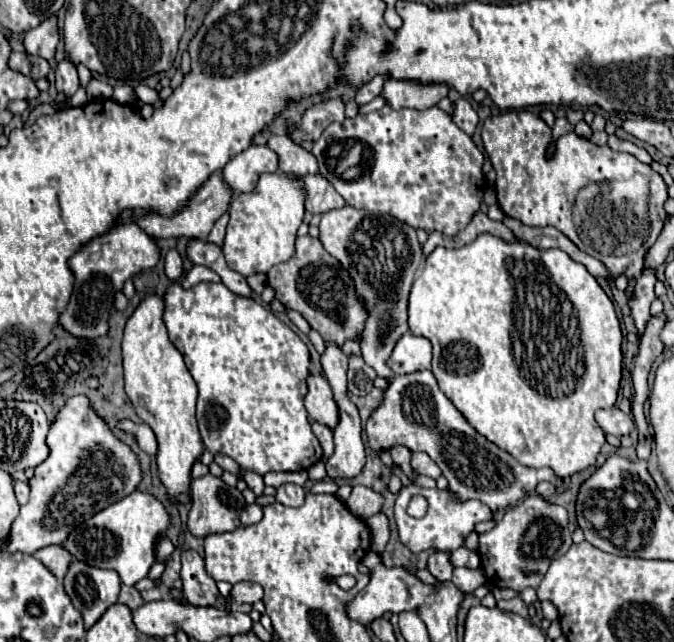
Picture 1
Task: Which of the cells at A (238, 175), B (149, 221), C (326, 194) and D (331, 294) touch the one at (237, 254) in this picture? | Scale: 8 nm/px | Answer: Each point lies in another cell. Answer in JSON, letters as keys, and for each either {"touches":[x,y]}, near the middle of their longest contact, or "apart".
{"A":{"touches":[256,183]},"B":{"touches":[229,204]},"C":{"touches":[305,192]},"D":{"touches":[288,259]}}

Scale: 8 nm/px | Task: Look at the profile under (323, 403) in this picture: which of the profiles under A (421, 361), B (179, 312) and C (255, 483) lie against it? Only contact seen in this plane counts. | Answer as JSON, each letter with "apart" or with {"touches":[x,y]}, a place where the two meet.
{"A":"apart","B":{"touches":[304,397]},"C":"apart"}

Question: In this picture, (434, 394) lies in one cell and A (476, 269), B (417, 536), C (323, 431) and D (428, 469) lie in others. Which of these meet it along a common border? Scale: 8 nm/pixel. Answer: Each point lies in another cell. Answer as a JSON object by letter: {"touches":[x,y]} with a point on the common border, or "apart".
{"A":{"touches":[485,436]},"B":{"touches":[472,498]},"C":"apart","D":{"touches":[430,458]}}

